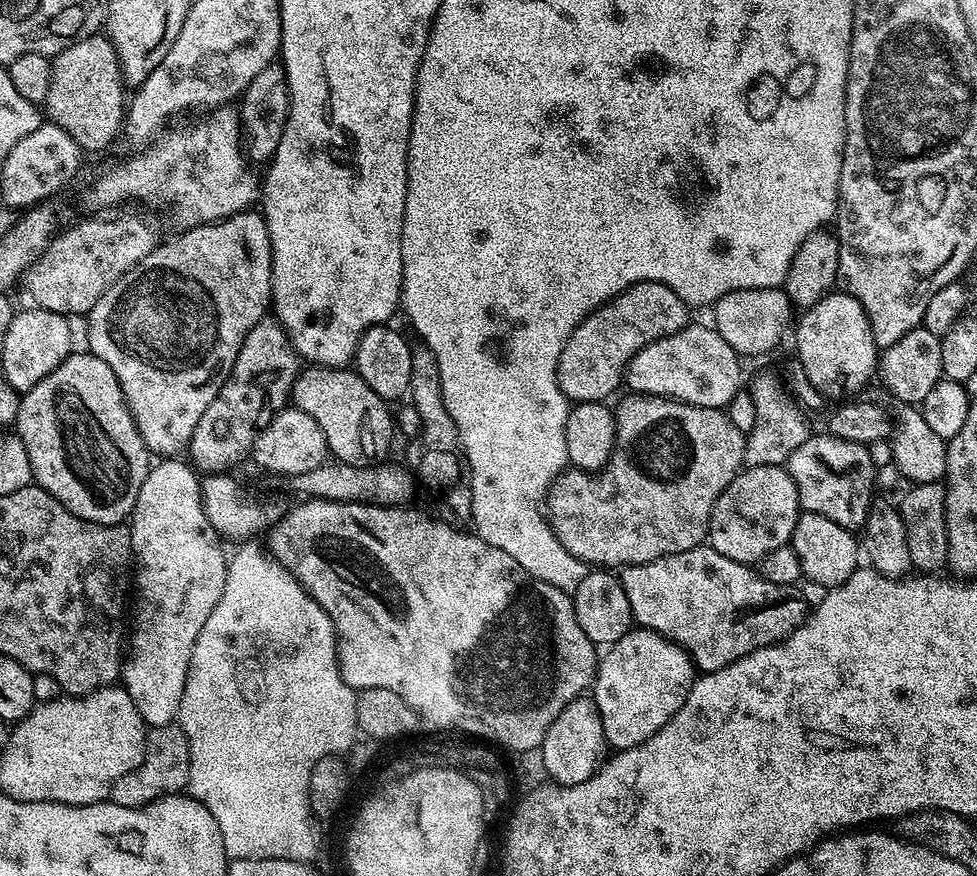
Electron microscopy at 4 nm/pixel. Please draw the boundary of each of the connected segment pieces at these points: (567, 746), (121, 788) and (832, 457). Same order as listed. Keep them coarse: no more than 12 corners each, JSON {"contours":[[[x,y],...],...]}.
{"contours":[[[571,700],[538,750],[557,785],[586,782],[606,756],[596,701]],[[179,723],[152,728],[144,761],[112,787],[140,808],[188,788],[190,746]],[[809,435],[786,465],[800,507],[863,529],[878,484],[865,445]]]}

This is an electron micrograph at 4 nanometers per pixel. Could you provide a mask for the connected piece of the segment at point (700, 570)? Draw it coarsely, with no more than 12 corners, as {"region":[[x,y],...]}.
{"region":[[707,546],[619,569],[701,673],[785,640],[789,585]]}

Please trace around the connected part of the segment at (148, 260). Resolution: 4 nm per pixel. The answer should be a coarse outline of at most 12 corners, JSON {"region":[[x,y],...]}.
{"region":[[256,210],[157,243],[86,313],[149,453],[191,445],[269,311]]}

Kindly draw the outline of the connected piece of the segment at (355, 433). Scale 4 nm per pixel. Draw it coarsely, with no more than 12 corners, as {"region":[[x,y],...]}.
{"region":[[308,366],[291,403],[339,463],[376,466],[389,405],[351,367]]}

